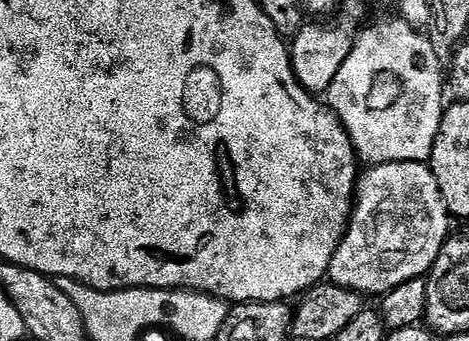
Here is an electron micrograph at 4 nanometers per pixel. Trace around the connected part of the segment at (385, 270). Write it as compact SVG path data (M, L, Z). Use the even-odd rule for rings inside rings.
M392 162L367 167L358 181L350 227L330 263L329 283L361 292L366 298L381 298L396 290L396 286L404 286L404 282L421 280L427 275L425 272L429 273L433 269L442 247L451 239L450 223L450 207L446 205L444 194L429 163Z

